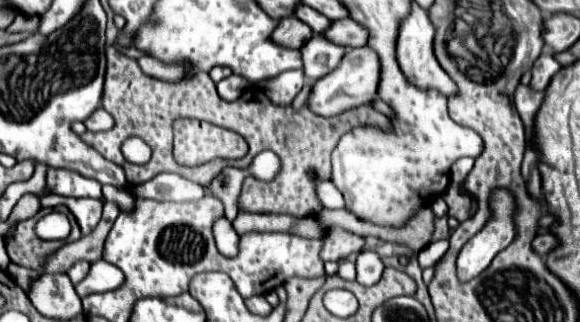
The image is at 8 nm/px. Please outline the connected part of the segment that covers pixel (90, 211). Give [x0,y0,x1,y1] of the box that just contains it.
[40,195,102,235]

